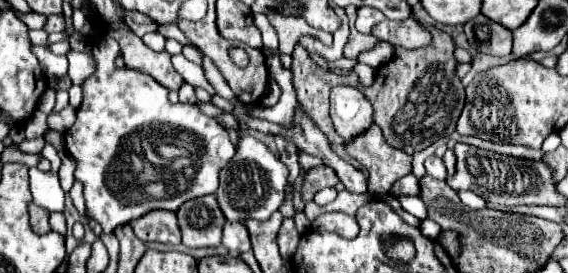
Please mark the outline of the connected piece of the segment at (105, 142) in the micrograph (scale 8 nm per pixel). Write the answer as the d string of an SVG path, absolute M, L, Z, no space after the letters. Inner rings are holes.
M101 35L93 43L91 55L95 71L81 85L83 103L77 109L77 121L65 131L65 147L77 161L75 179L83 183L87 215L103 227L103 233L111 233L115 227L153 209L177 211L187 199L215 193L219 187L219 171L227 167L235 155L227 129L215 119L205 117L197 105L173 105L169 103L169 89L147 73L131 67L119 69L115 65L117 47L119 43L109 35ZM153 125L187 131L187 141L183 143L189 155L167 163L141 159L135 153L135 143L151 143L148 135L154 135Z

